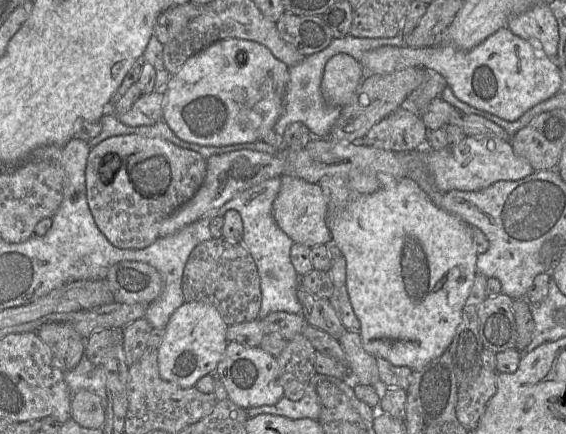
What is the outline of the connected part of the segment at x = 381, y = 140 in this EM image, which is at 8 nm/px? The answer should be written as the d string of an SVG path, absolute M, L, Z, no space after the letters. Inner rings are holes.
M400 106L375 124L362 141L385 151L412 151L427 144L428 132L417 113Z

